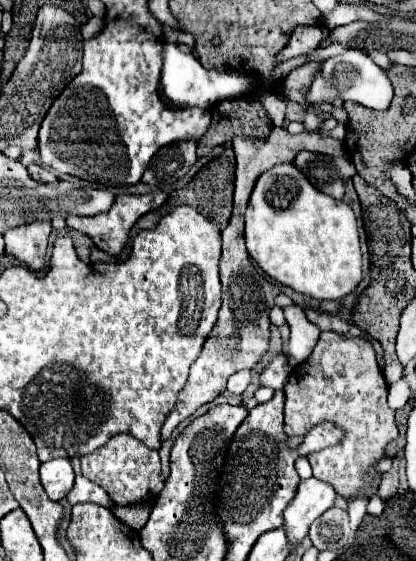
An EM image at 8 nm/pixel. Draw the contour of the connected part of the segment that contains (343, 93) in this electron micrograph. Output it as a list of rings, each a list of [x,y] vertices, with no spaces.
[[[345,51],[341,55],[329,57],[323,63],[323,69],[315,75],[315,81],[307,93],[307,115],[305,115],[305,127],[309,131],[315,131],[321,127],[323,119],[321,119],[321,111],[315,107],[315,103],[323,101],[323,103],[331,103],[333,99],[351,99],[353,95],[367,95],[367,101],[373,101],[373,109],[383,111],[389,107],[391,99],[393,99],[393,85],[387,77],[387,73],[373,63],[373,59],[363,53],[363,51]]]

